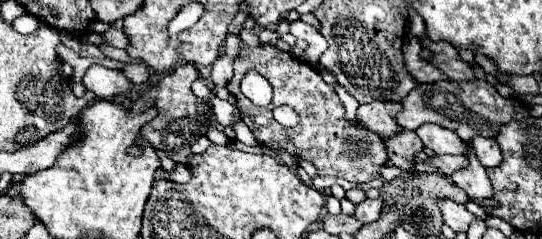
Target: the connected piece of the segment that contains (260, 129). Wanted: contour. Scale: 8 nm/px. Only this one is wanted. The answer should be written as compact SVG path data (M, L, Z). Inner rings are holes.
M242 44L242 52L234 60L234 78L226 88L236 98L234 106L238 108L242 122L252 130L260 146L272 152L286 150L292 156L312 162L318 170L318 176L336 176L352 184L364 184L378 178L380 168L388 162L388 150L384 140L362 124L350 124L344 118L344 106L340 104L336 92L322 80L320 72L316 72L316 68L298 60L290 52L282 52L270 44L256 48L248 48ZM246 70L258 70L274 88L272 102L266 108L254 106L240 92L240 80ZM276 106L290 106L300 116L300 122L292 128L280 126L272 118L272 110Z

